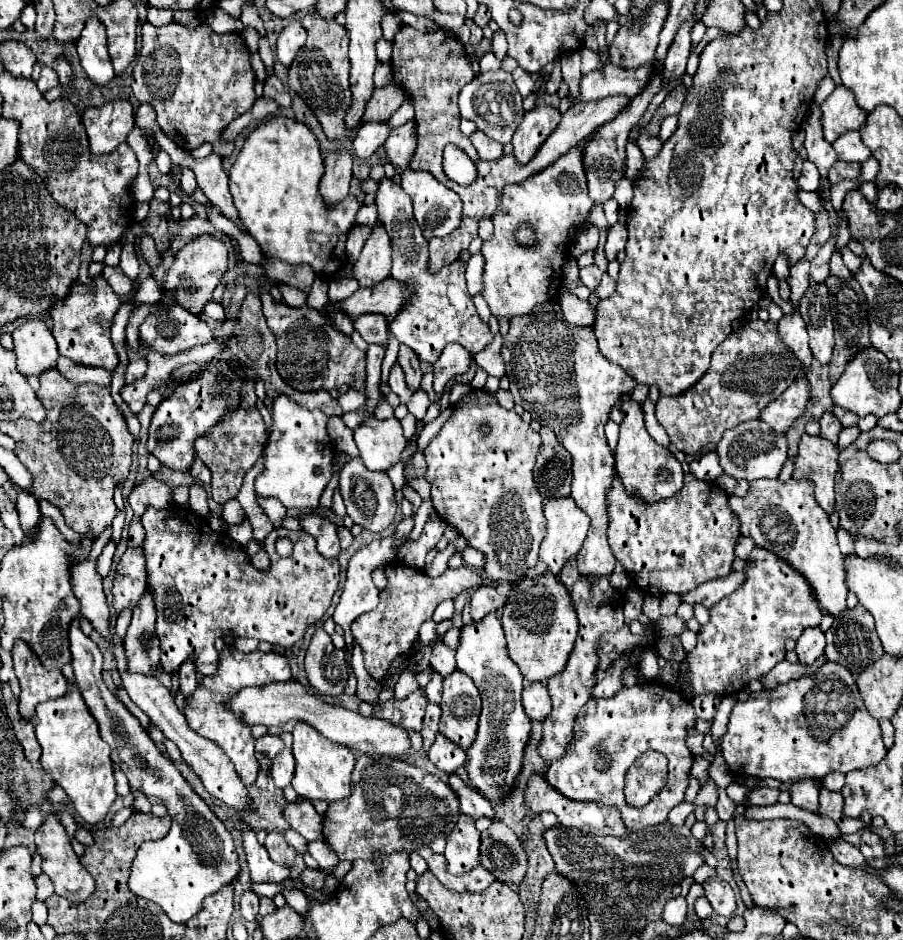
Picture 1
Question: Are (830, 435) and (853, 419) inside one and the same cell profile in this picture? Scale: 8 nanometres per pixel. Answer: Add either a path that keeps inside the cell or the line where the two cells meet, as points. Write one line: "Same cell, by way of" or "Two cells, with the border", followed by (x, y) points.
Two cells, with the border (832, 413), (839, 419), (840, 423), (842, 424), (842, 428)

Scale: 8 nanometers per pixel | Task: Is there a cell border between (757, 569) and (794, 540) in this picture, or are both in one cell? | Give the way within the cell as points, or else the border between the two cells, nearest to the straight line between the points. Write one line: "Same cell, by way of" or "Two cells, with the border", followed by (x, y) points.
Two cells, with the border (756, 546), (774, 553), (777, 557), (783, 559), (784, 562), (791, 565), (795, 571), (803, 575), (813, 590), (814, 600), (825, 614)

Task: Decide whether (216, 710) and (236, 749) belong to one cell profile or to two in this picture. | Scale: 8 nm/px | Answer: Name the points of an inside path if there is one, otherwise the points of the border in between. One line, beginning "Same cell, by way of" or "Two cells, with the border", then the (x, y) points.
Same cell, by way of (216, 729), (231, 752)

